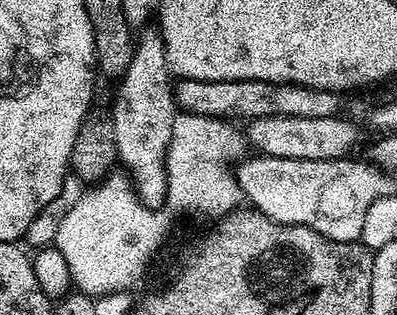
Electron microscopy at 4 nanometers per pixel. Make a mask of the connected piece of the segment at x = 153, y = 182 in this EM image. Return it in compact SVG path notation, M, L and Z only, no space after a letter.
M150 26L137 37L134 57L128 70L117 81L118 97L114 100L112 121L115 128L118 160L123 164L134 186L134 193L149 207L161 209L167 203L168 178L166 155L176 115L172 73L166 61L162 33Z

